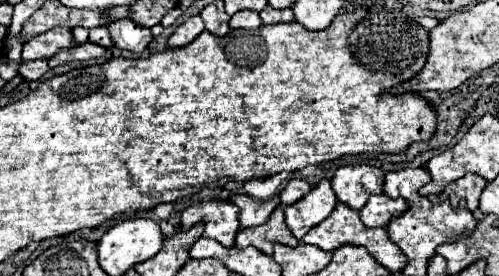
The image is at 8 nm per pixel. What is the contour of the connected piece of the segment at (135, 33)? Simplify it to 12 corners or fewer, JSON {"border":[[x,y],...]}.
{"border":[[118,19],[108,31],[118,49],[142,53],[150,29]]}

